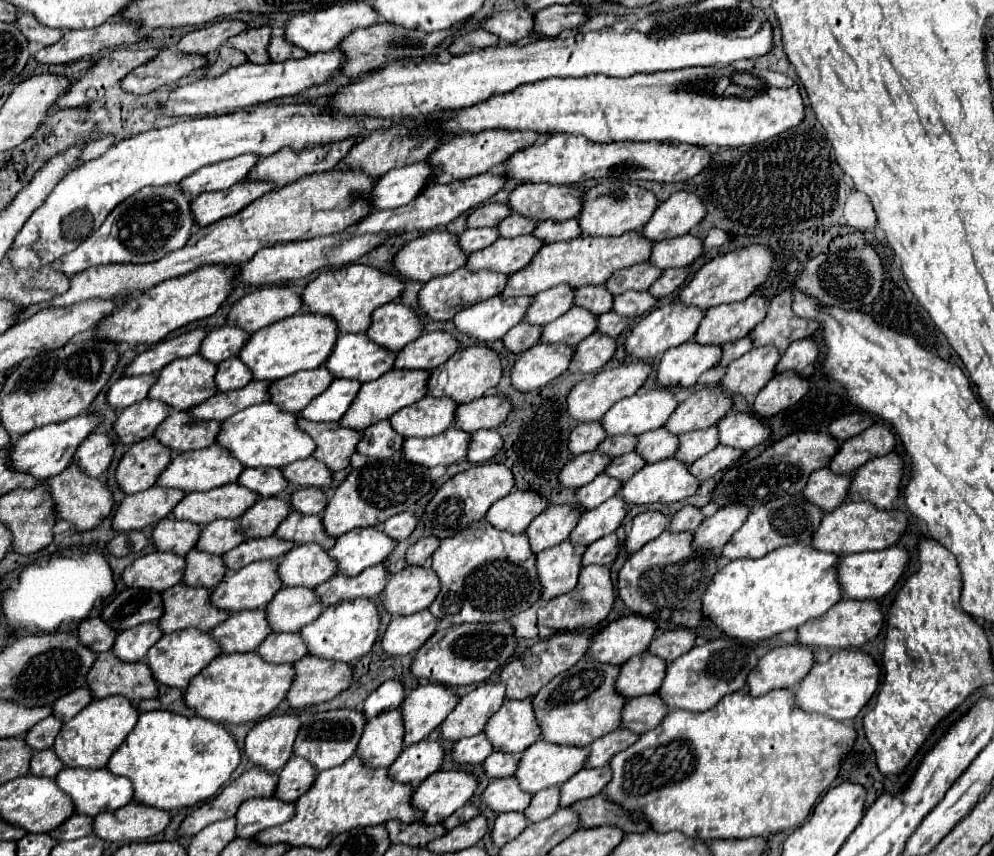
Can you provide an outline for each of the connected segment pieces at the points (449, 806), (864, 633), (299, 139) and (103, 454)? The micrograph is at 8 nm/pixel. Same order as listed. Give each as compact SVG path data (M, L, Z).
M440 770L428 776L414 790L412 804L424 810L426 824L440 824L458 808L462 808L476 792L478 776L458 770Z
M840 600L834 604L824 616L810 620L808 624L800 626L798 630L798 640L802 646L808 648L858 648L866 644L868 640L876 638L884 626L884 614L882 608L876 600Z
M280 104L280 106L252 106L246 110L238 110L232 114L224 116L204 116L204 118L186 118L176 122L174 126L160 128L160 130L148 130L142 134L136 134L132 138L120 140L108 148L106 154L102 154L96 160L80 164L76 170L68 172L56 188L48 194L44 204L32 212L32 216L26 220L24 228L16 234L16 240L12 244L12 252L8 254L12 270L22 270L22 268L32 268L40 270L54 260L62 258L64 254L72 252L80 242L84 242L90 234L94 234L106 216L128 196L138 192L144 186L162 186L162 184L178 184L180 180L188 178L202 166L228 160L240 154L258 154L258 156L272 156L278 152L282 146L292 146L294 150L310 148L320 142L338 142L344 138L352 136L366 136L366 130L362 126L364 116L344 116L336 118L328 110L322 110L314 104Z
M90 434L76 450L74 464L78 464L88 476L102 476L110 468L114 458L114 440L110 434Z

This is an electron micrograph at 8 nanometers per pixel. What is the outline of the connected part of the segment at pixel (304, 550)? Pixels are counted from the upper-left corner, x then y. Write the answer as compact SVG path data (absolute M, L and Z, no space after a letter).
M318 544L292 548L280 562L280 578L286 586L316 588L336 574L336 560Z

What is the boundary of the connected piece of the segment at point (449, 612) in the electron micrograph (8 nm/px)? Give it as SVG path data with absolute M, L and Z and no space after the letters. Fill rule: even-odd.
M484 518L468 524L464 532L442 540L432 556L432 570L442 582L438 598L428 608L438 620L450 624L502 622L540 602L536 584L536 554L526 534L496 530Z

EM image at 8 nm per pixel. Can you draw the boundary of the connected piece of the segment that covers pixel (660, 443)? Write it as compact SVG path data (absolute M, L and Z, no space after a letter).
M658 428L638 438L636 452L640 452L640 456L646 462L658 462L658 460L674 456L676 448L678 448L678 436L668 432L666 428Z

